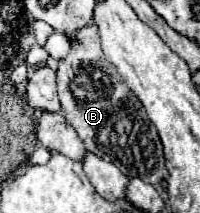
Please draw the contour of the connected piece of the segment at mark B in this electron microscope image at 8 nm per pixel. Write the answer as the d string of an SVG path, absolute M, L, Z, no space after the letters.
M86 25L70 37L70 53L58 61L58 95L66 121L84 141L86 151L104 161L114 163L126 177L140 177L144 183L156 185L168 177L164 167L162 143L156 129L150 129L144 105L128 89L116 67L106 61L100 47L98 27Z

